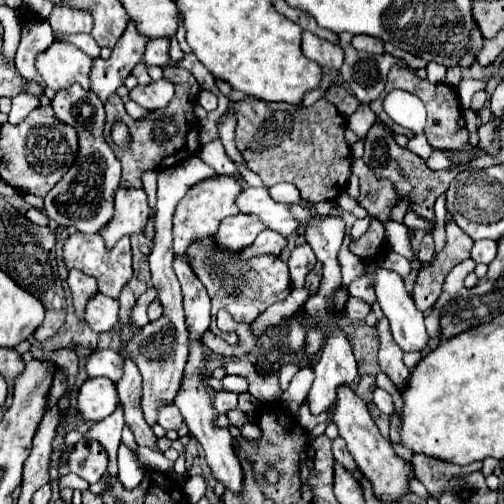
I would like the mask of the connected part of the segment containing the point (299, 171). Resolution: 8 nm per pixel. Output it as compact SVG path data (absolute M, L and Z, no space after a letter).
M250 97L230 105L238 115L236 147L244 155L248 169L260 175L266 187L286 181L296 185L304 199L314 203L334 201L344 193L352 153L350 145L344 141L346 119L332 103L318 99L310 107L298 107Z

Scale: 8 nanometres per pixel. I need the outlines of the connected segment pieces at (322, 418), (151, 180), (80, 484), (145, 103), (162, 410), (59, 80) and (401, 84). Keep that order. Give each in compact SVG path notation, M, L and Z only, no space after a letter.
M303 403L298 410L296 420L300 423L300 426L306 431L311 431L317 424L325 422L327 419L327 413L324 412L319 416L314 416L309 411L307 403Z
M146 171L144 173L144 191L148 195L148 207L152 209L156 203L156 173L154 171Z
M71 472L68 473L68 475L62 475L62 477L60 477L60 489L70 487L73 490L79 489L81 491L85 491L89 489L89 486L90 485L87 481Z
M168 79L152 81L146 87L136 85L130 91L130 99L136 101L138 105L142 105L148 111L156 111L160 107L166 107L166 103L170 103L172 97L174 97L174 85Z
M162 405L158 407L158 425L162 425L164 429L180 429L182 425L182 415L178 411L176 405Z
M54 41L46 51L36 57L34 65L46 87L54 91L68 87L70 83L80 83L82 87L90 89L88 75L92 67L92 57L70 43Z
M392 65L390 73L388 73L388 83L386 83L386 89L382 91L382 95L370 103L370 109L394 131L394 133L400 133L400 135L406 135L406 137L414 137L414 133L410 129L404 129L400 127L398 123L394 123L384 107L382 107L382 101L384 97L392 91L392 89L402 89L402 91L408 91L408 93L414 93L416 97L422 99L422 103L426 105L426 111L428 111L428 121L426 121L426 127L424 127L424 135L428 139L428 143L432 147L442 147L442 149L464 149L466 145L470 145L470 133L466 127L458 127L458 119L460 119L460 113L462 113L462 105L460 105L460 97L458 97L458 91L448 85L448 83L430 83L430 81L420 81L412 71L406 71L398 65Z

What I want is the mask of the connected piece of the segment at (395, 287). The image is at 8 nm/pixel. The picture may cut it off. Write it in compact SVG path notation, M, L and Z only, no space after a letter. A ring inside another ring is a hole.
M378 267L370 277L372 277L372 285L374 285L374 291L376 291L378 305L384 311L384 315L388 317L388 321L390 321L394 341L404 351L422 351L426 347L426 343L428 343L428 335L426 335L426 329L424 329L424 315L416 307L412 295L406 291L402 277L398 273L394 273L394 271L384 269L384 267Z

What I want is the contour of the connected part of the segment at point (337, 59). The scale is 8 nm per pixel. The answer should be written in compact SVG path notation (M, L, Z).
M312 31L302 33L302 51L308 59L316 61L324 69L340 69L342 65L342 47L320 39Z

